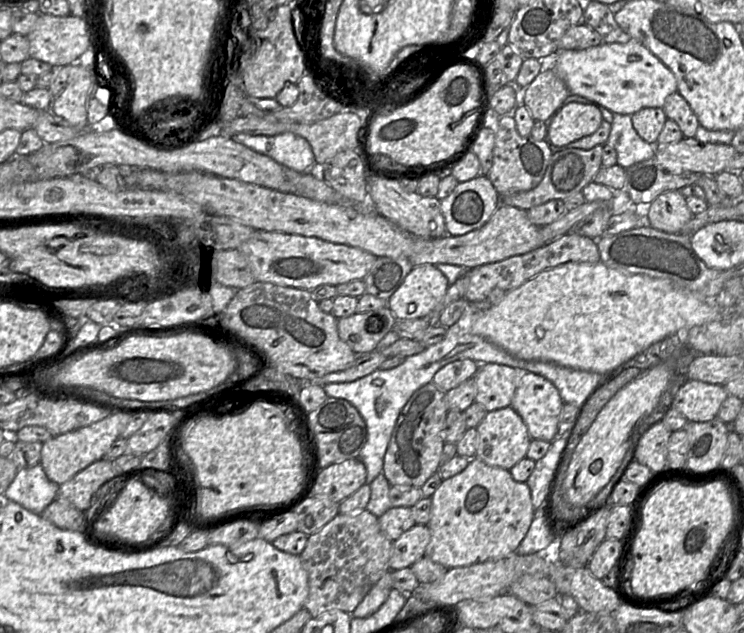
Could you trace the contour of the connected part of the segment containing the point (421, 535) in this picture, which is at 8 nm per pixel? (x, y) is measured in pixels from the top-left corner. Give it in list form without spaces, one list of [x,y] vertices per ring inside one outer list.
[[[416,524],[403,533],[392,543],[389,569],[392,571],[411,568],[416,561],[425,557],[430,540],[431,533],[427,525]]]

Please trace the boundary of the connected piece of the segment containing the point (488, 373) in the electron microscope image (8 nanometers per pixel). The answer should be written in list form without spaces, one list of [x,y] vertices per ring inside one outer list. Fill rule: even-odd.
[[[498,363],[481,364],[474,376],[476,399],[487,412],[511,406],[520,372]]]

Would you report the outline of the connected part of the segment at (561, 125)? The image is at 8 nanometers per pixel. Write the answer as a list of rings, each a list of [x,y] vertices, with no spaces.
[[[570,102],[563,106],[547,122],[548,144],[563,147],[570,142],[593,134],[601,125],[602,113],[594,104]]]

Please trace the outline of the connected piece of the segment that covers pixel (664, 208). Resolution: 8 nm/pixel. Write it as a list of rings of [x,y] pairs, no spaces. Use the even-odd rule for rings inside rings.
[[[679,190],[660,194],[647,207],[647,225],[667,233],[680,233],[692,216]]]

